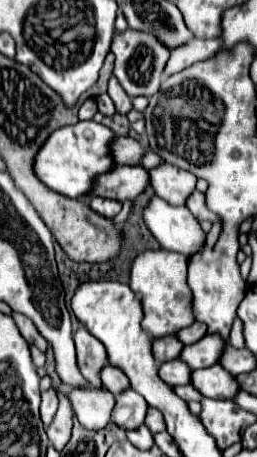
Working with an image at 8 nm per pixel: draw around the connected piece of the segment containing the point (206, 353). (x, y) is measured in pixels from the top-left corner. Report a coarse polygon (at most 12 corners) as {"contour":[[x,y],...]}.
{"contour":[[219,334],[185,346],[181,360],[193,370],[219,364],[223,342]]}

